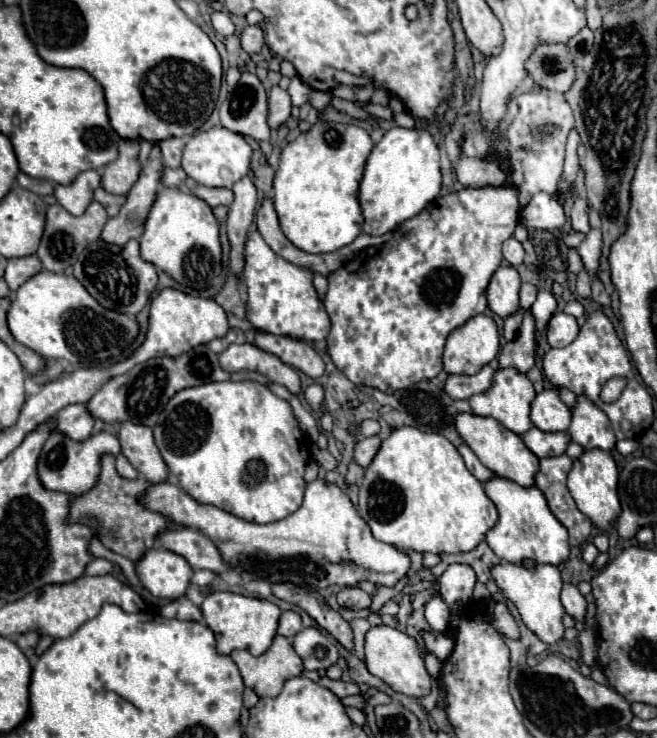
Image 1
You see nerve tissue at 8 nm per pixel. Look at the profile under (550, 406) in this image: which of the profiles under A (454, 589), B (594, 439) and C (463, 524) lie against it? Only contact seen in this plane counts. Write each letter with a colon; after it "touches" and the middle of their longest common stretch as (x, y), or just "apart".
A: apart
B: touches (571, 420)
C: apart

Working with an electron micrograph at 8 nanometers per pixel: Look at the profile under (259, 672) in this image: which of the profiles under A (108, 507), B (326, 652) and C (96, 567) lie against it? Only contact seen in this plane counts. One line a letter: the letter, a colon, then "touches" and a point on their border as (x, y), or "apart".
A: apart
B: touches (298, 654)
C: apart

